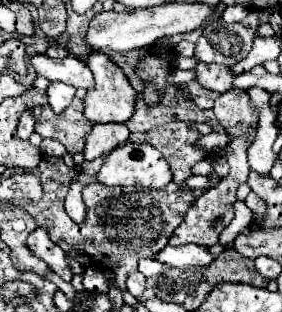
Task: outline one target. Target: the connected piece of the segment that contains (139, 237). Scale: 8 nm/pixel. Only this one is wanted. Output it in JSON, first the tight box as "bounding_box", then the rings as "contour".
{"bounding_box":[26,156,202,290],"contour":[[[42,156],[38,168],[32,170],[44,188],[44,196],[36,204],[28,204],[26,210],[34,216],[40,228],[46,228],[52,242],[56,242],[66,254],[82,252],[94,262],[96,268],[112,274],[114,286],[126,290],[126,278],[138,272],[140,258],[154,258],[182,222],[182,212],[202,194],[202,190],[180,190],[174,182],[160,190],[148,188],[106,188],[106,184],[92,182],[84,186],[82,198],[86,202],[86,222],[74,224],[66,210],[64,198],[72,184],[72,168],[68,168],[58,156]]]}

